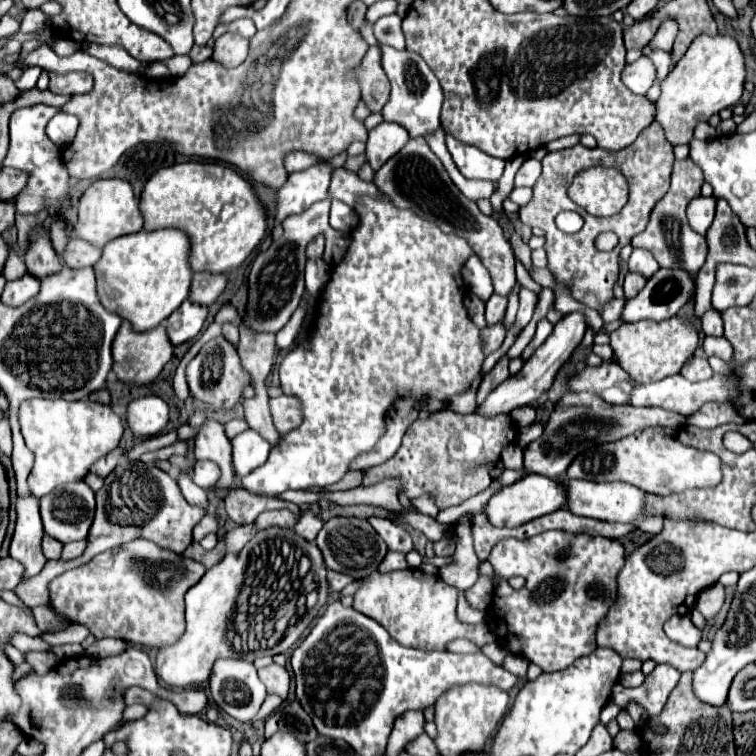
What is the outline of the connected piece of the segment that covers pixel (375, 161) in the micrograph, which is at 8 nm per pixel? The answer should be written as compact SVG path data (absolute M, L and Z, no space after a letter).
M381 123L369 131L367 139L367 159L373 171L379 171L387 159L403 149L409 133L399 123Z

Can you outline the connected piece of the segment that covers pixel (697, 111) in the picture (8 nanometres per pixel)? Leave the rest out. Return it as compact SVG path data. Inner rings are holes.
M699 35L661 83L661 95L655 101L655 121L663 127L671 145L689 143L699 121L709 121L709 117L721 109L739 103L743 83L745 63L737 41L729 35Z

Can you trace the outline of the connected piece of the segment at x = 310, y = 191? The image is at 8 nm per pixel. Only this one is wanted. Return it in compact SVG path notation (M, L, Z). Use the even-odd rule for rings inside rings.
M321 159L319 163L311 165L305 171L291 173L283 187L277 191L275 199L275 223L273 223L273 239L279 239L283 229L281 221L283 217L291 213L301 213L307 207L311 207L315 201L327 199L327 189L331 181L331 173L335 167L329 165L329 161Z

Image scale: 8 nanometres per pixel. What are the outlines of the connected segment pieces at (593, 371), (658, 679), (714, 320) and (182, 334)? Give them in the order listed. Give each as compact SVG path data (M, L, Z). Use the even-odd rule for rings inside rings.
M601 361L601 365L577 371L567 379L567 387L571 391L591 391L591 393L599 393L607 387L615 387L621 383L633 383L635 387L639 387L639 383L633 381L633 377L613 361Z
M657 665L653 669L653 673L645 677L641 687L627 689L621 683L617 683L613 693L611 693L611 699L621 707L629 705L631 701L639 703L653 717L663 709L663 705L665 705L669 693L673 691L673 687L677 685L679 677L681 677L681 673L675 667Z
M709 309L703 317L701 317L701 325L703 325L703 333L711 335L711 337L723 337L723 319L715 309Z
M183 301L181 307L175 309L173 315L169 315L165 321L169 341L173 345L181 345L193 339L201 331L205 317L207 317L207 307L201 307L191 301Z

